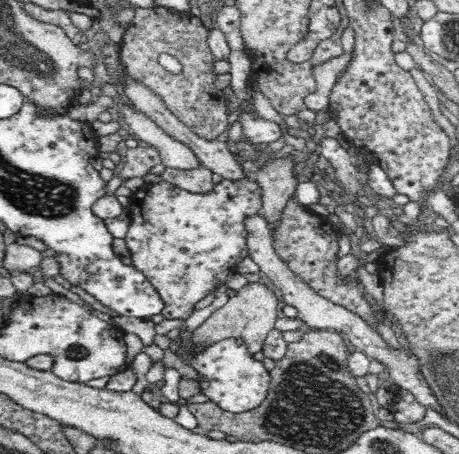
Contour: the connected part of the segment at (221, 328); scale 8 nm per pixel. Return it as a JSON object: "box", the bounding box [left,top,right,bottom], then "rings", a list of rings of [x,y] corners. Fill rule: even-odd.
{"box":[189,282,278,355],"rings":[[[248,282],[237,294],[213,312],[204,322],[197,327],[189,339],[192,352],[199,352],[211,343],[234,338],[246,344],[247,350],[254,355],[262,351],[267,335],[274,329],[274,323],[278,320],[278,299],[274,291],[263,282]]]}

